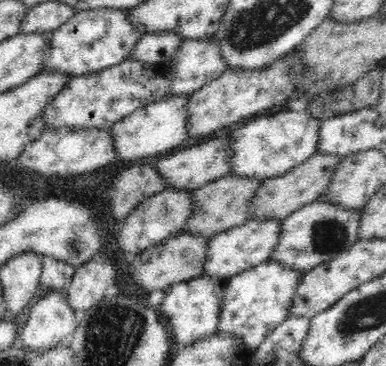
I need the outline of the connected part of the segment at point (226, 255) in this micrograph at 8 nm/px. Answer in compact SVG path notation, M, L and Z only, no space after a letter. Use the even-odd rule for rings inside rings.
M250 218L240 227L232 227L213 235L208 243L206 263L204 263L203 275L232 279L248 268L257 267L260 263L269 261L272 253L276 251L279 233L281 231L280 219L256 219Z

